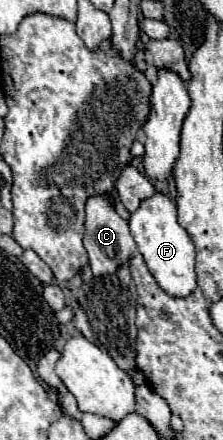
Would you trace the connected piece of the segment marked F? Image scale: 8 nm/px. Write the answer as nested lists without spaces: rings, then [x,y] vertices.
[[[163,193],[147,197],[129,219],[137,249],[161,289],[173,297],[187,297],[195,287],[195,247],[187,231],[177,223],[177,205]]]

